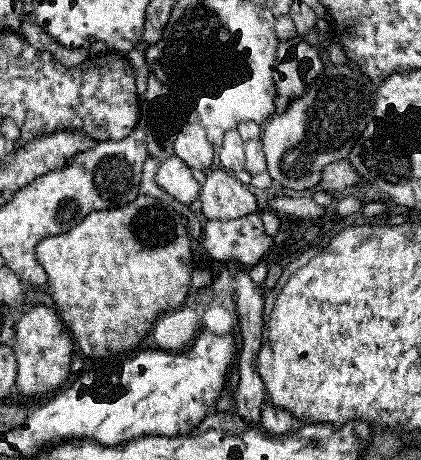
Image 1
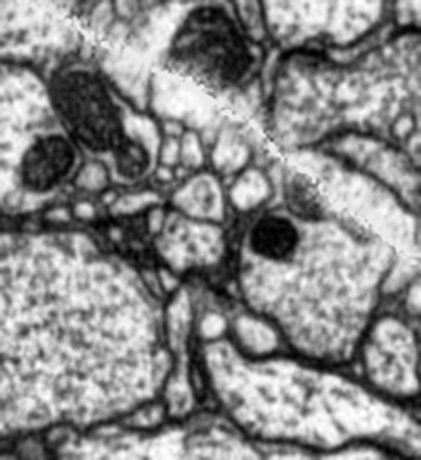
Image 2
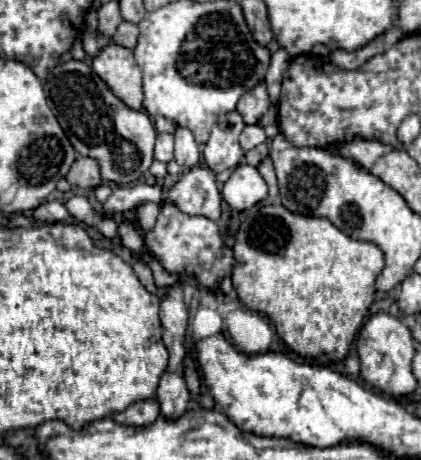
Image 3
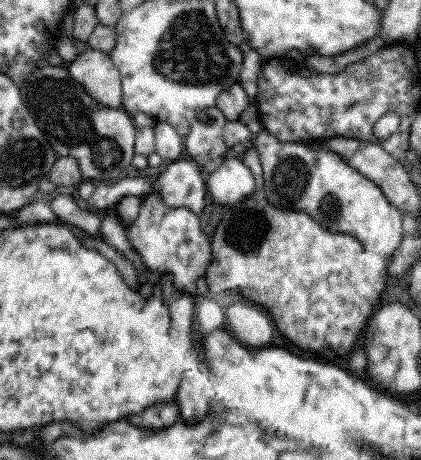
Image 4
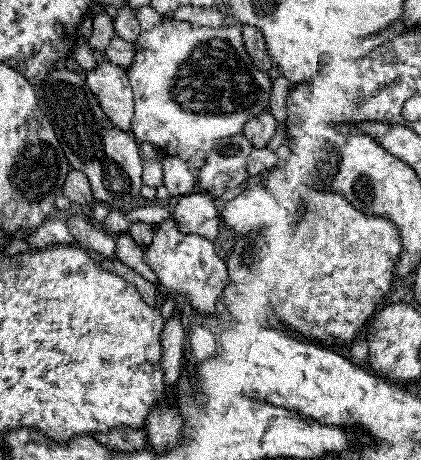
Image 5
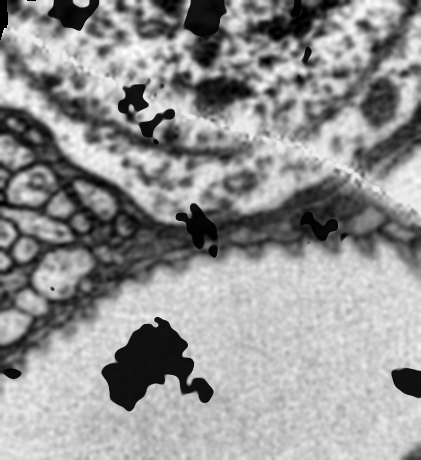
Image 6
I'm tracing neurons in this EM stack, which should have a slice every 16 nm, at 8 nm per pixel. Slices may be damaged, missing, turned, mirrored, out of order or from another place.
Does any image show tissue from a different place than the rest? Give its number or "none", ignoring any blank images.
6

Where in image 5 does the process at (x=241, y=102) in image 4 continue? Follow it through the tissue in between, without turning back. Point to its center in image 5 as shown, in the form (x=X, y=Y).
(x=259, y=131)

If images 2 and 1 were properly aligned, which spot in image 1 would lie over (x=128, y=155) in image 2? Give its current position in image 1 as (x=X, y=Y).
(x=299, y=160)

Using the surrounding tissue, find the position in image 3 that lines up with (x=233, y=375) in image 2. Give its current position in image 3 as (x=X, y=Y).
(x=227, y=371)

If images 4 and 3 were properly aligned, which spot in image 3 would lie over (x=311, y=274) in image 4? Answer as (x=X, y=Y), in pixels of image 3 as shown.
(x=308, y=286)

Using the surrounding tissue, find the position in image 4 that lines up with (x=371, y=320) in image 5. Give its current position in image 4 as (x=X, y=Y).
(x=368, y=325)

